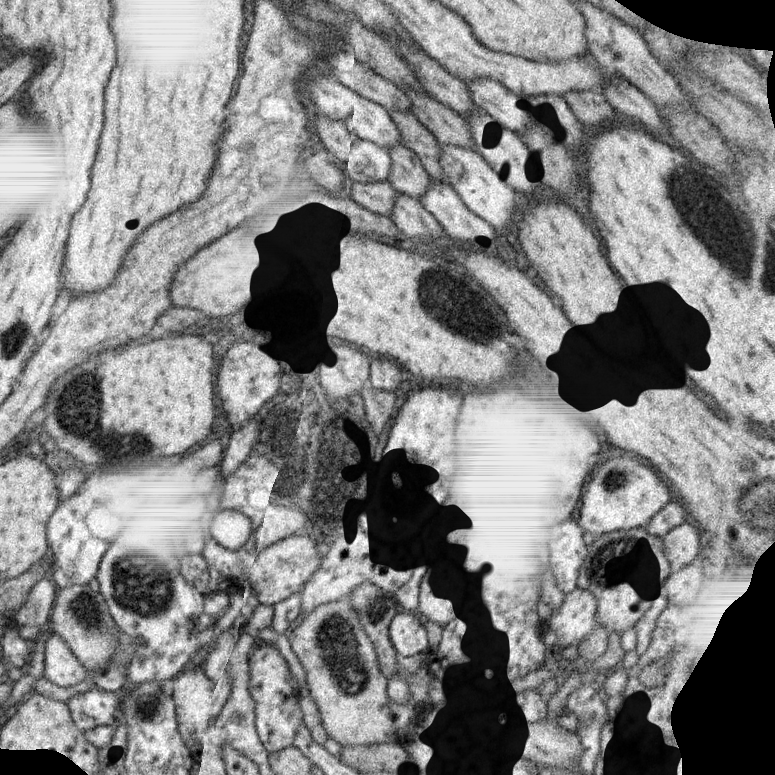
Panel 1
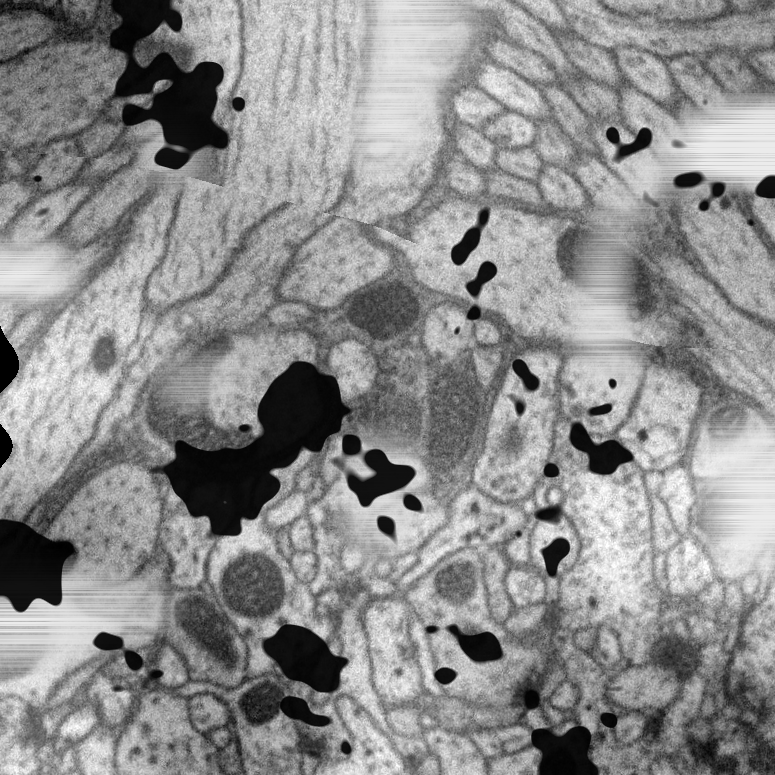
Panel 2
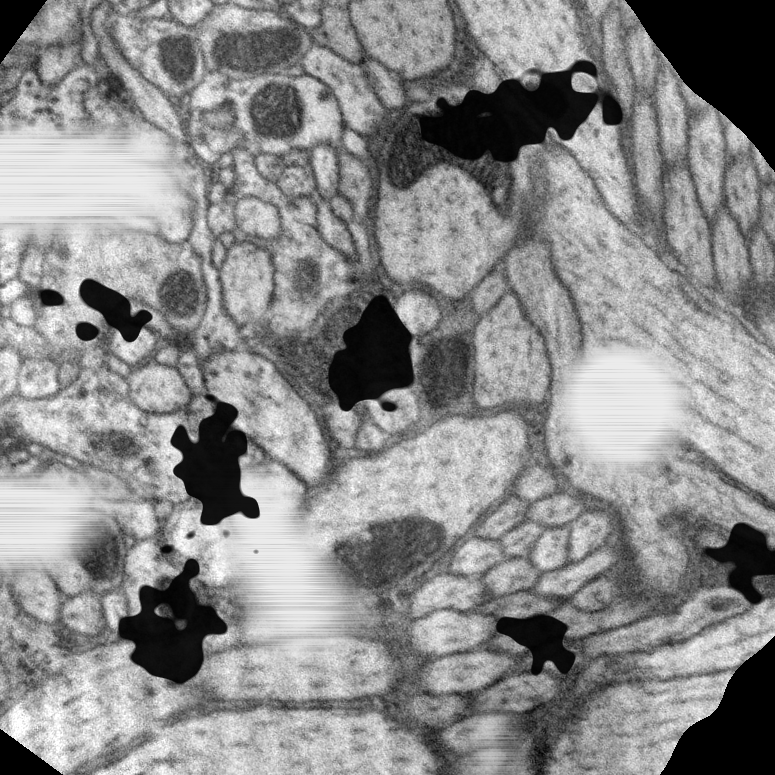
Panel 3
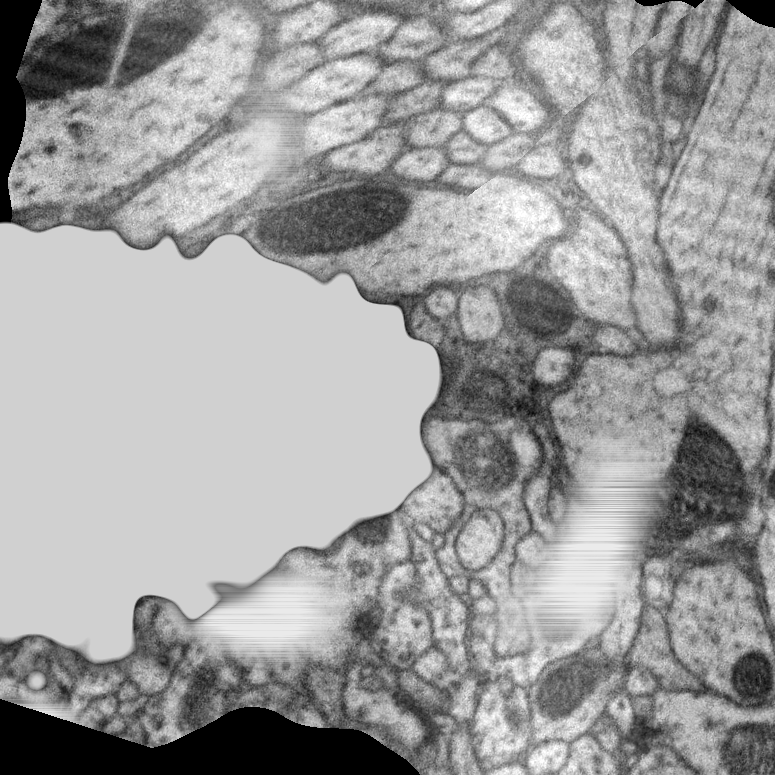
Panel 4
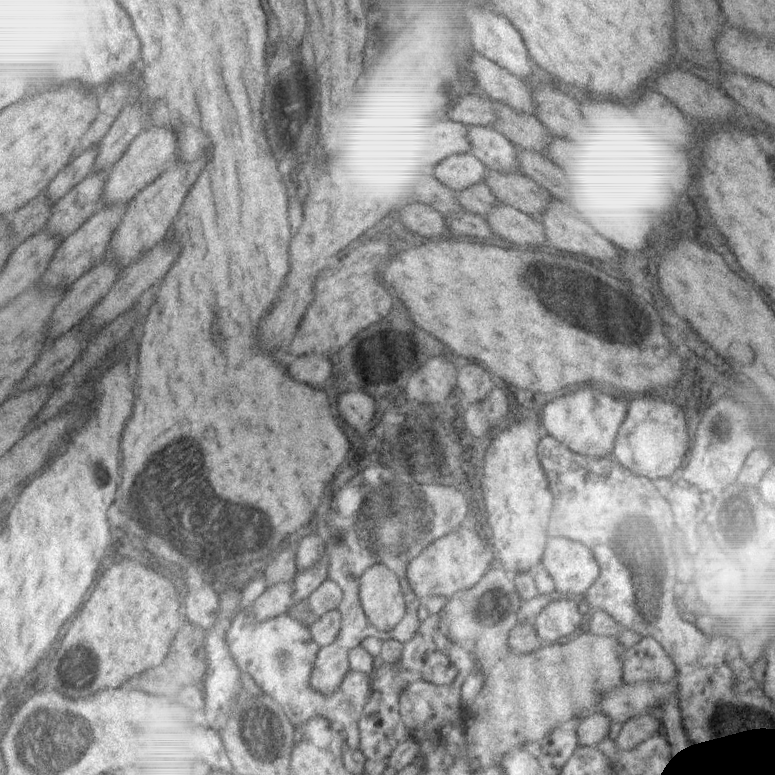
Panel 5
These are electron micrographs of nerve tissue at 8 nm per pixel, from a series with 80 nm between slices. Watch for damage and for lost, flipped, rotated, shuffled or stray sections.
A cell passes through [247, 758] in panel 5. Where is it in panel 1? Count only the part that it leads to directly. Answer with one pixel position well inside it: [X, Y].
[79, 616]

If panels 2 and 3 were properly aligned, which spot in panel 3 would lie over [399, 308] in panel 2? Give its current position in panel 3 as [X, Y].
[440, 381]

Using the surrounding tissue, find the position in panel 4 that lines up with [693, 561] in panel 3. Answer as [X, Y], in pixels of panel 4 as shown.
[604, 28]

